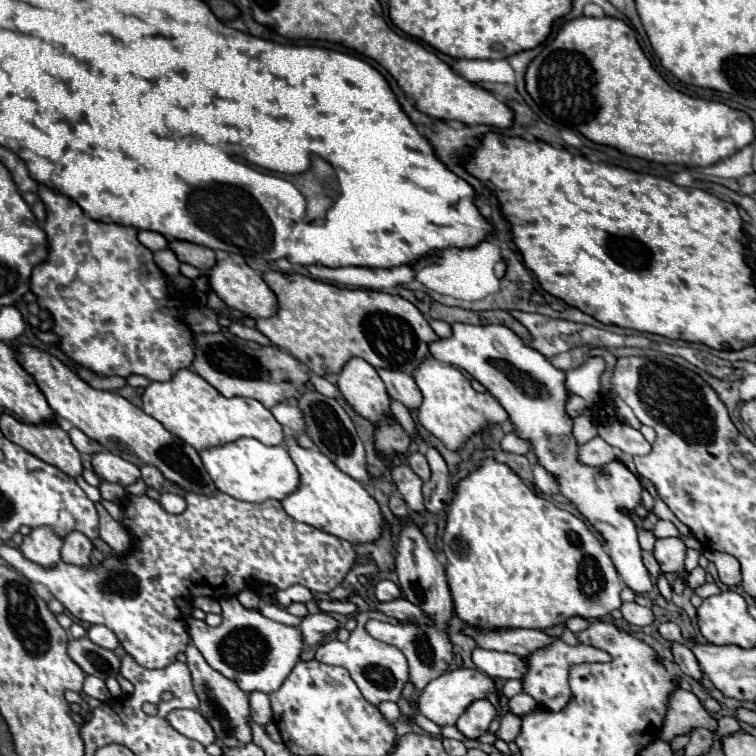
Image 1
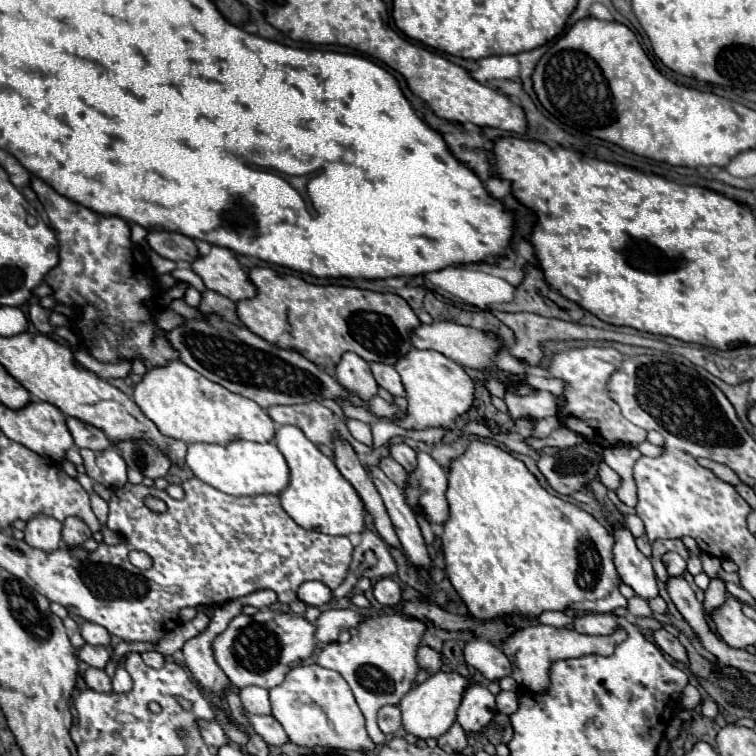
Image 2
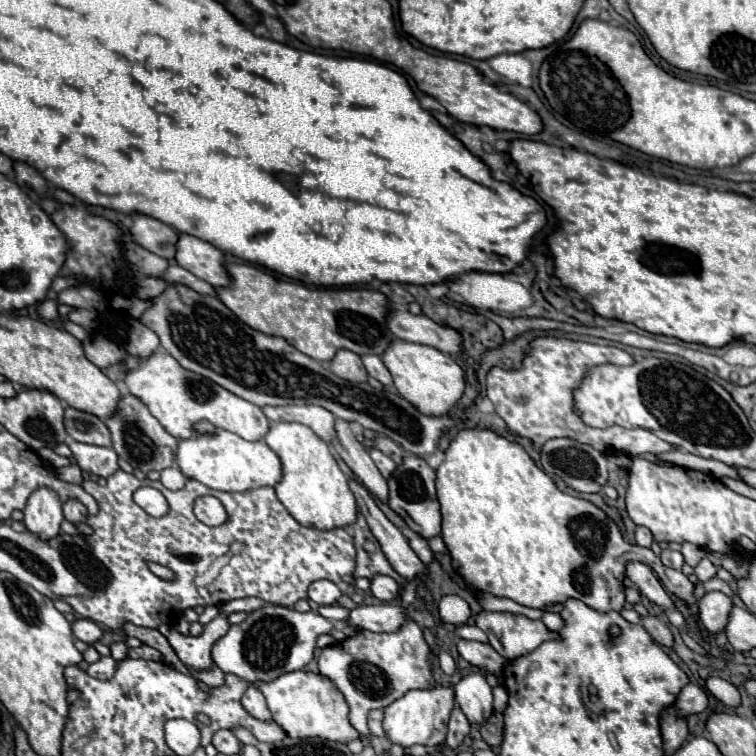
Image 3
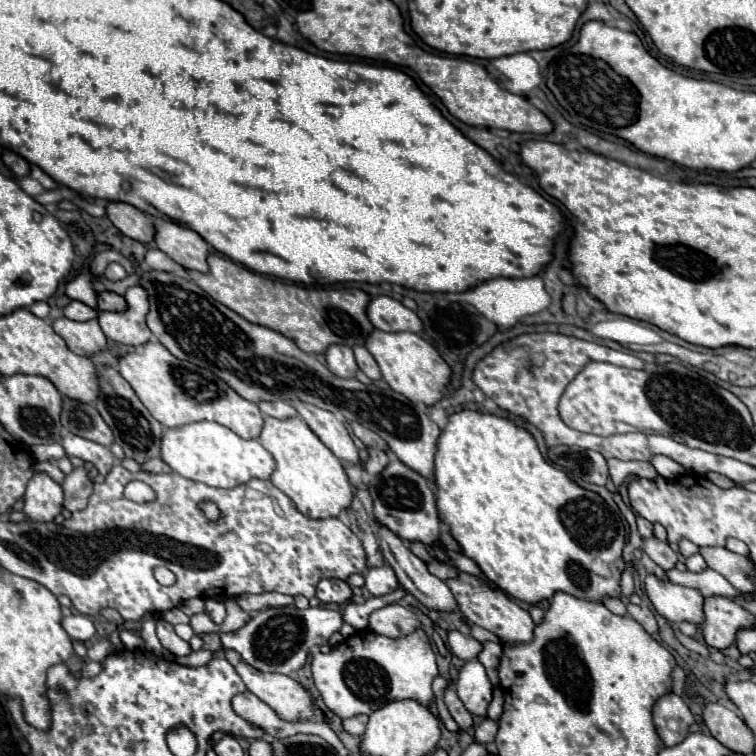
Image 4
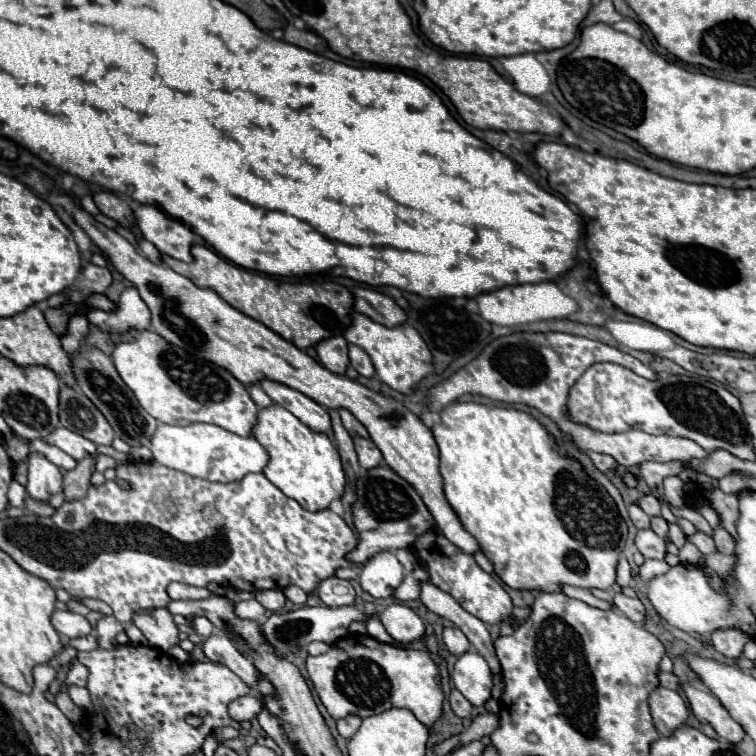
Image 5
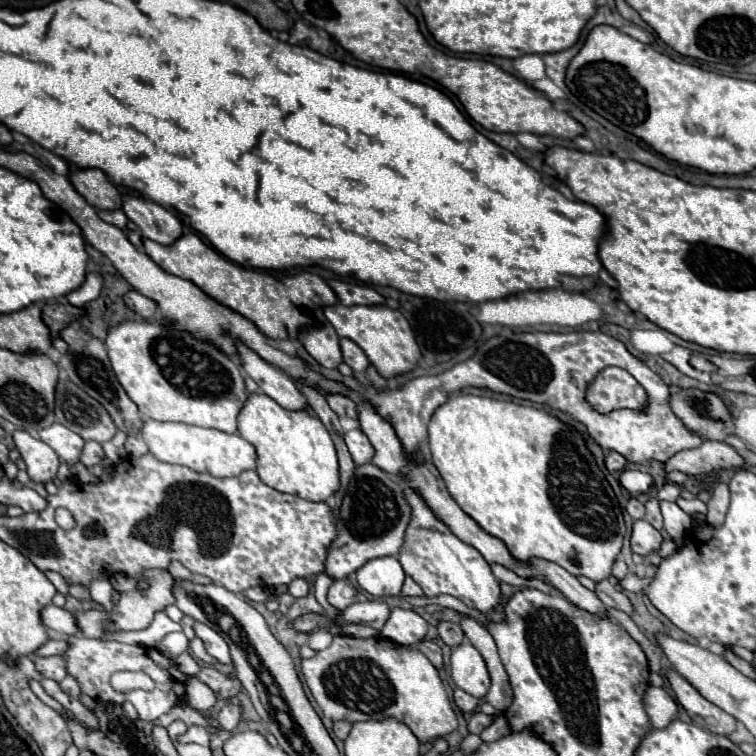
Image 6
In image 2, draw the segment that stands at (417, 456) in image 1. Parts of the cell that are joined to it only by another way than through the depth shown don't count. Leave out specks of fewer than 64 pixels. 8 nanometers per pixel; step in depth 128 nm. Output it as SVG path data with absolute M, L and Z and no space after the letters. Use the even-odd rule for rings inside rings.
M390 444L390 456L406 470L412 472L416 468L416 452L406 444Z

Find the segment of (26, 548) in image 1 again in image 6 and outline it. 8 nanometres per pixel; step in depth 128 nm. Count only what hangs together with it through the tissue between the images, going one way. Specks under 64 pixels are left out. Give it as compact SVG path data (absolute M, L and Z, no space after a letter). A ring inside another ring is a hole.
M14 430L12 438L16 444L16 450L26 462L30 480L44 482L44 484L50 482L56 476L56 470L60 464L60 458L56 456L56 452L52 452L48 444L44 444L40 438L36 438L36 434L28 430Z

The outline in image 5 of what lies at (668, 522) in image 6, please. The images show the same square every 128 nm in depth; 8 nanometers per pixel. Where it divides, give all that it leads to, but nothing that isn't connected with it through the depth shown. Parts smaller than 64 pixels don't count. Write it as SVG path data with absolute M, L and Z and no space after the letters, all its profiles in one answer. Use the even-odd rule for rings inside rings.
M670 476L664 480L664 494L670 506L684 506L684 492L682 492L684 482L678 476ZM670 522L668 526L670 526L670 530L668 530L670 540L672 540L672 542L674 542L678 548L682 548L682 546L684 546L684 542L686 542L686 536L684 536L682 528L680 528L678 524L674 524L674 522Z

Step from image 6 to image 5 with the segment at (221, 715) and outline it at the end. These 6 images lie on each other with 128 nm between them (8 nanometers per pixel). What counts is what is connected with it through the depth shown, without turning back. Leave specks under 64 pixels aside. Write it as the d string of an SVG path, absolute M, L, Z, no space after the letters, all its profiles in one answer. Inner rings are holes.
M248 694L248 696L242 696L238 700L234 700L230 706L228 706L228 714L232 720L236 722L244 722L244 720L252 720L262 708L262 700Z

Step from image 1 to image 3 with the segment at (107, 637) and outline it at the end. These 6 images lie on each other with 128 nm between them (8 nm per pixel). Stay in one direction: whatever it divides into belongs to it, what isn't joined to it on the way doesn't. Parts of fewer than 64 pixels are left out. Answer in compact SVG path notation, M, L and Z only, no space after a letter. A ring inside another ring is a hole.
M88 618L74 620L72 622L72 632L74 632L74 636L78 640L82 640L86 644L94 644L94 642L98 642L102 638L102 628L96 622L88 620Z

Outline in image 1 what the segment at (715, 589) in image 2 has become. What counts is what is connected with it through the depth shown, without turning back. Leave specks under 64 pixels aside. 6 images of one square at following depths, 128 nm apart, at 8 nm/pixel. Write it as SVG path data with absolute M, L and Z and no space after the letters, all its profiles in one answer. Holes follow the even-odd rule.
M704 550L704 556L716 564L718 574L720 574L720 582L726 586L736 586L740 584L742 576L740 576L740 564L734 556L728 556L724 552L708 552Z

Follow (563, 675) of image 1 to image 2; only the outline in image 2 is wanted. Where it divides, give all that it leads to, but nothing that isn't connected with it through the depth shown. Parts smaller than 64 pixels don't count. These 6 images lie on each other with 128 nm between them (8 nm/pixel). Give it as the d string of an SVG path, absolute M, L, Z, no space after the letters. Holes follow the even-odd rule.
M536 624L536 626L516 628L514 634L506 636L504 640L500 640L500 650L512 662L512 668L514 668L512 678L520 686L532 688L534 692L540 692L540 688L548 688L548 668L550 668L552 660L576 658L576 656L584 656L584 654L610 656L614 652L614 648L620 644L620 640L624 640L624 638L626 638L626 632L622 628L616 628L608 636L588 636L588 634L580 634L576 630Z

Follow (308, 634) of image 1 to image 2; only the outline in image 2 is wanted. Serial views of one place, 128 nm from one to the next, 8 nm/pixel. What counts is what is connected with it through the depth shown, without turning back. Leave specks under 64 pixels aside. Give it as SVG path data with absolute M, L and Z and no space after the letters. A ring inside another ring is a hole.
M326 610L316 620L316 640L322 644L336 642L338 632L356 628L362 620L364 616L354 610Z

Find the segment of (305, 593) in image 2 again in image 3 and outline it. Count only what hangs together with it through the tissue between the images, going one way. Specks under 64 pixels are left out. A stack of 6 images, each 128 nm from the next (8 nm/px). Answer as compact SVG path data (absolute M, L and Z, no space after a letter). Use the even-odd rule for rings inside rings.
M316 580L316 584L310 584L308 596L310 596L310 600L314 600L316 604L326 606L326 604L336 604L338 598L342 596L342 592L340 592L340 588L338 588L334 582L330 582L330 580Z

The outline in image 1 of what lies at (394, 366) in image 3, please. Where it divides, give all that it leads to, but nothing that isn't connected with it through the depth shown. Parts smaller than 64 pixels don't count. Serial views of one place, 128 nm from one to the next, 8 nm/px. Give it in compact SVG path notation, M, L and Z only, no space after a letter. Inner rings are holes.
M432 356L424 358L416 366L412 378L422 392L422 404L416 410L416 422L440 438L448 450L458 450L474 432L508 420L508 412L492 394L476 392L460 370L450 364L442 364ZM310 372L310 382L314 386L314 388L324 396L329 398L343 399L343 396L340 393L339 389L335 385L327 381L325 377Z

